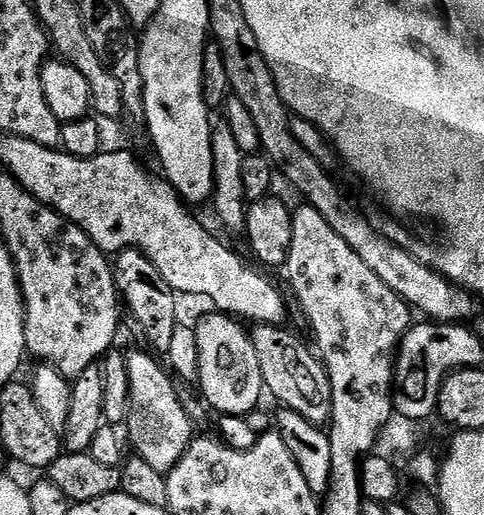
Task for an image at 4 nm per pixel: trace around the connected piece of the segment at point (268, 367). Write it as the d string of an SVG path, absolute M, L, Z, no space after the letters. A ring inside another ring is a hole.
M258 324L251 329L252 345L254 354L258 354L258 366L262 370L264 387L267 395L273 396L278 403L287 411L294 414L302 414L306 422L314 422L321 426L327 425L332 418L332 387L328 371L324 369L323 363L318 359L317 353L311 347L308 348L292 332L287 332L287 327L274 324Z

